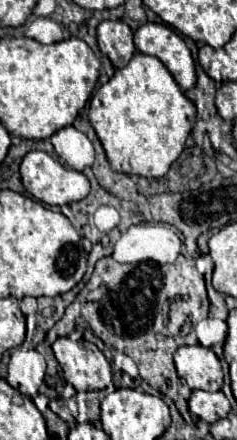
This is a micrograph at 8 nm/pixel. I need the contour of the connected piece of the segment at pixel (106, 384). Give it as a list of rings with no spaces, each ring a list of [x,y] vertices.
[[[57,338],[53,350],[65,380],[77,392],[105,390],[113,386],[111,364],[95,344],[87,340],[73,342],[71,338]]]

